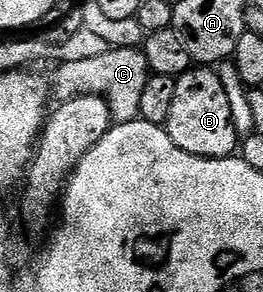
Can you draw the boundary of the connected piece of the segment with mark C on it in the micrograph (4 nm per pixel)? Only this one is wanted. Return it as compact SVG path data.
M115 48L100 58L61 63L57 70L57 101L66 103L76 97L101 96L117 125L131 125L141 117L144 94L152 75L143 49Z

